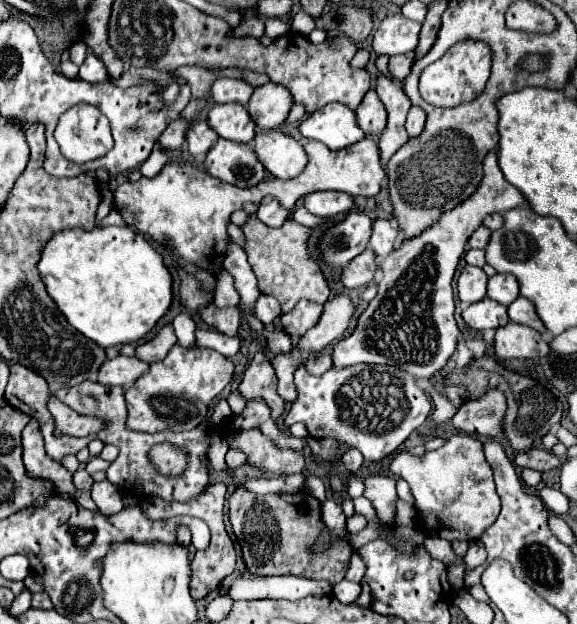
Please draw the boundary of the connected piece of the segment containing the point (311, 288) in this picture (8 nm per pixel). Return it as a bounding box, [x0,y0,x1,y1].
[242,215,330,313]

